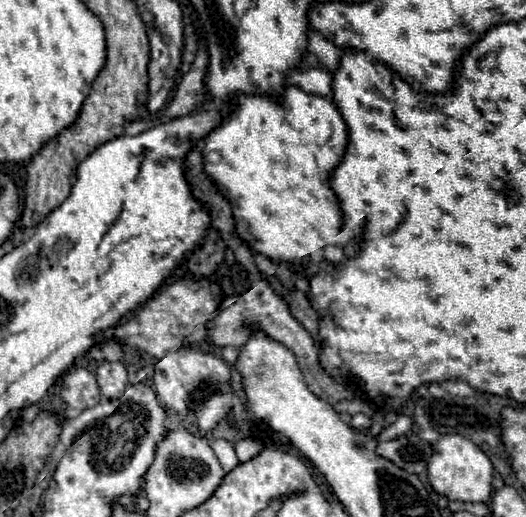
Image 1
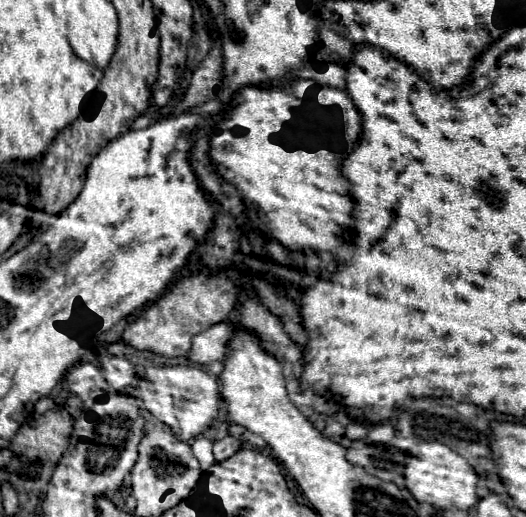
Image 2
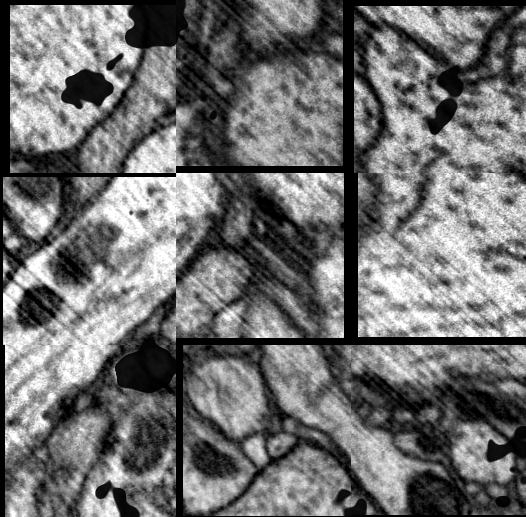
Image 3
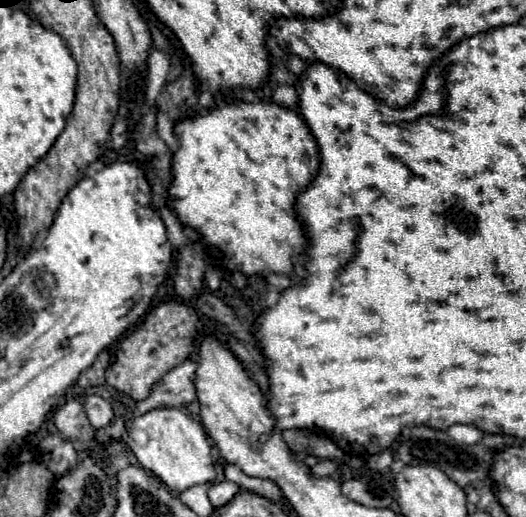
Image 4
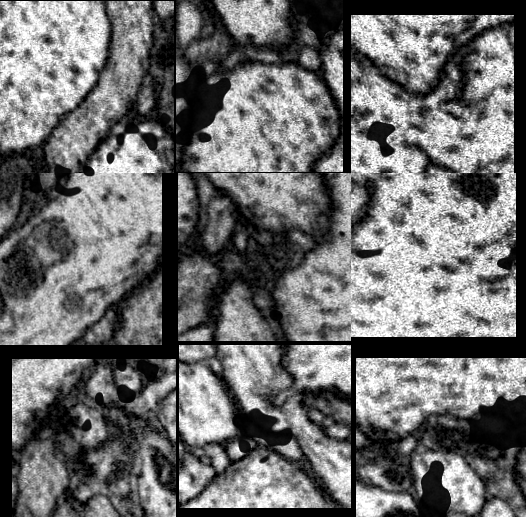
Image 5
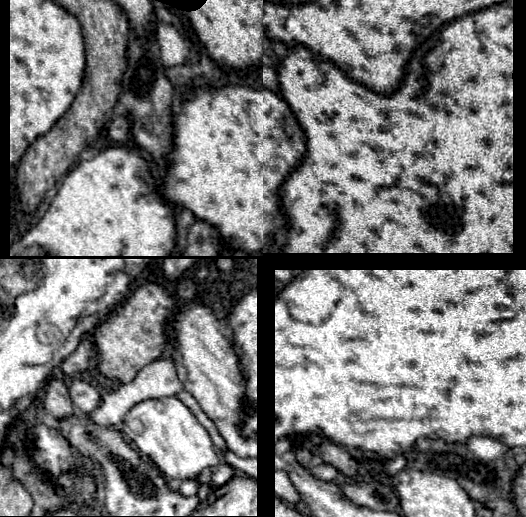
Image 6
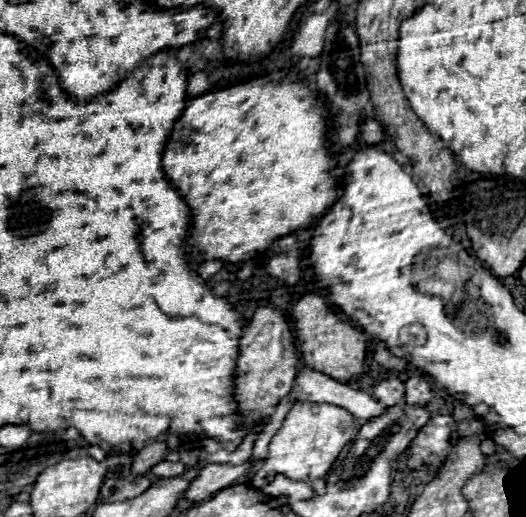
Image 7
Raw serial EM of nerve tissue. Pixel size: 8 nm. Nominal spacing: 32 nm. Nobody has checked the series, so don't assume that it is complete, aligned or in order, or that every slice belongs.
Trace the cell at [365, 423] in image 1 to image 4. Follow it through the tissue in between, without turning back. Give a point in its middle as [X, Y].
[325, 468]

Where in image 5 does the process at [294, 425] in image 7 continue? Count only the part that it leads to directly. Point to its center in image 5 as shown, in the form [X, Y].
[193, 397]

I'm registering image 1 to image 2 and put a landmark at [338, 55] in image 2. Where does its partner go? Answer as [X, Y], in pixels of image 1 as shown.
[322, 57]

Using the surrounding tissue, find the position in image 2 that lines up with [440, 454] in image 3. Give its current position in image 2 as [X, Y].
[392, 472]

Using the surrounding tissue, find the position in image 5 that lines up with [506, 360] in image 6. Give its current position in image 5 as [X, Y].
[508, 318]

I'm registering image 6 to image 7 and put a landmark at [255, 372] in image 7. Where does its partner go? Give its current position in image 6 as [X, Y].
[212, 366]

